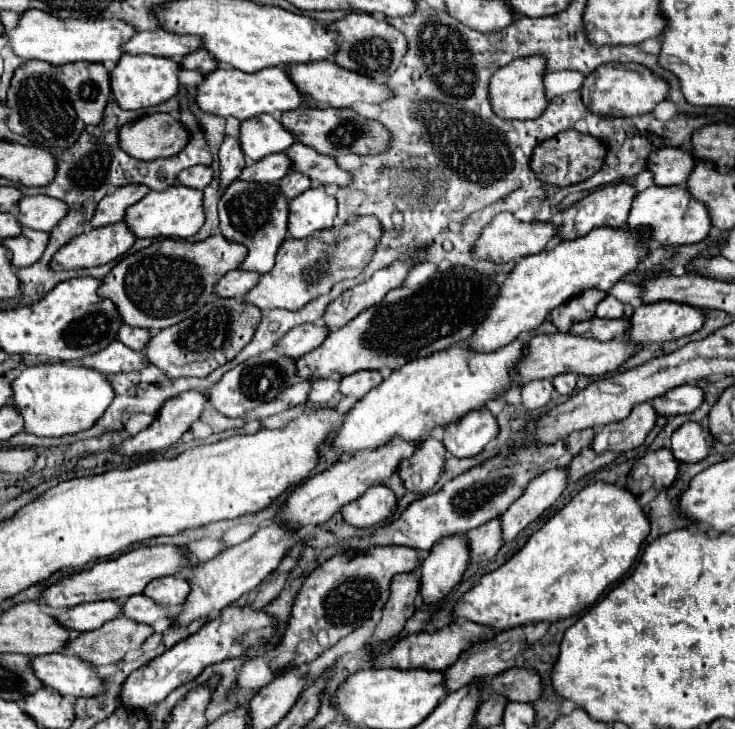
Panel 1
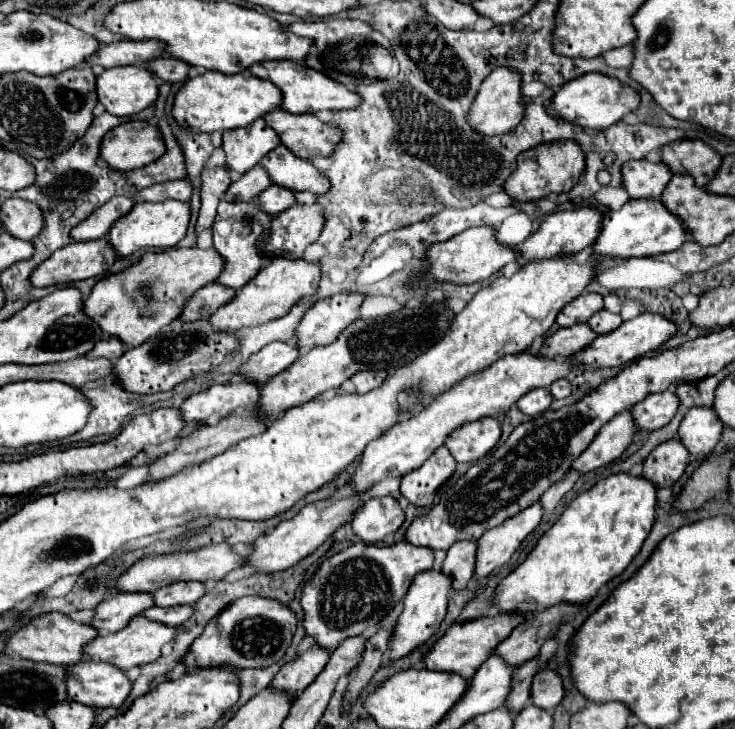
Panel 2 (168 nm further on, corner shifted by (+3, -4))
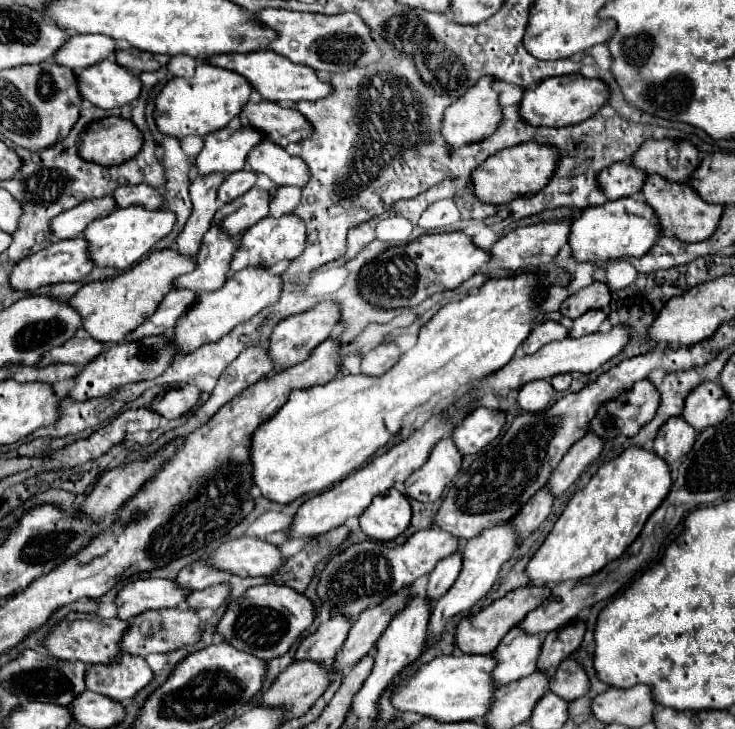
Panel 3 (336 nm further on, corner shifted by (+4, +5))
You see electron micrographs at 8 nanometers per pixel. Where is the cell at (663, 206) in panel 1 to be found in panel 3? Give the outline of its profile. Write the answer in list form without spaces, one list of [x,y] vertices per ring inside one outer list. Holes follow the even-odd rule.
[[[619,198],[601,206],[585,208],[577,220],[571,222],[569,246],[577,262],[607,262],[619,258],[641,258],[659,238],[661,228],[649,204],[635,198]]]

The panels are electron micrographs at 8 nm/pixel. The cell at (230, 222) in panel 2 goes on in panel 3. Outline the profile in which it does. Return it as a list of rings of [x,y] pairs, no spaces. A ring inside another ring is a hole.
[[[213,226],[205,236],[203,236],[203,242],[201,242],[201,250],[195,258],[197,266],[193,272],[189,274],[183,274],[181,278],[177,278],[173,282],[173,288],[187,288],[187,290],[193,290],[195,294],[199,294],[201,290],[219,290],[227,278],[227,272],[229,272],[229,262],[231,262],[231,256],[233,252],[239,248],[239,240],[237,238],[231,238],[227,236],[225,232],[221,232],[217,226]]]

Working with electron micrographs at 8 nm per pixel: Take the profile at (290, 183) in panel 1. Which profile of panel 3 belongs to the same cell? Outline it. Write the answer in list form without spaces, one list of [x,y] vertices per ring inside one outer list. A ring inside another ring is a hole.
[[[251,188],[247,194],[225,204],[213,216],[213,226],[219,226],[225,234],[239,236],[255,222],[263,220],[269,212],[269,192],[261,188]]]

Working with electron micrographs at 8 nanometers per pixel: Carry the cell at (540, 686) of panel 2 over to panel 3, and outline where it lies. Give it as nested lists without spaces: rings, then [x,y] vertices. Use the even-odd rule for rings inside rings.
[[[575,658],[563,660],[561,666],[557,668],[553,680],[555,682],[551,682],[551,692],[555,692],[557,696],[561,696],[567,702],[587,694],[591,688],[585,668]]]

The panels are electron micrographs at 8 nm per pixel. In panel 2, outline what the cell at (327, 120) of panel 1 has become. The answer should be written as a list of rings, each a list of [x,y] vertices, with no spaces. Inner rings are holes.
[[[276,109],[264,115],[266,123],[278,133],[280,141],[302,159],[330,157],[340,143],[340,129],[320,121],[316,115],[294,115]]]

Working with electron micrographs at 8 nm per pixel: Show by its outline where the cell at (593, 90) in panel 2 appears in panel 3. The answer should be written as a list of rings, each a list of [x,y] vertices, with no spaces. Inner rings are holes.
[[[571,74],[563,78],[545,78],[533,90],[525,90],[519,102],[519,116],[531,126],[571,126],[591,118],[605,102],[609,90],[597,78],[585,78],[581,74]]]

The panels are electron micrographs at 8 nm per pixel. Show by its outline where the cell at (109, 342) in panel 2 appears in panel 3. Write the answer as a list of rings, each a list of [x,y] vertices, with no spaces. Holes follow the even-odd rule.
[[[75,336],[75,338],[69,338],[63,346],[43,354],[43,358],[39,360],[39,366],[47,366],[47,362],[71,362],[71,364],[83,368],[101,352],[101,348],[103,346],[89,336],[87,338]]]

